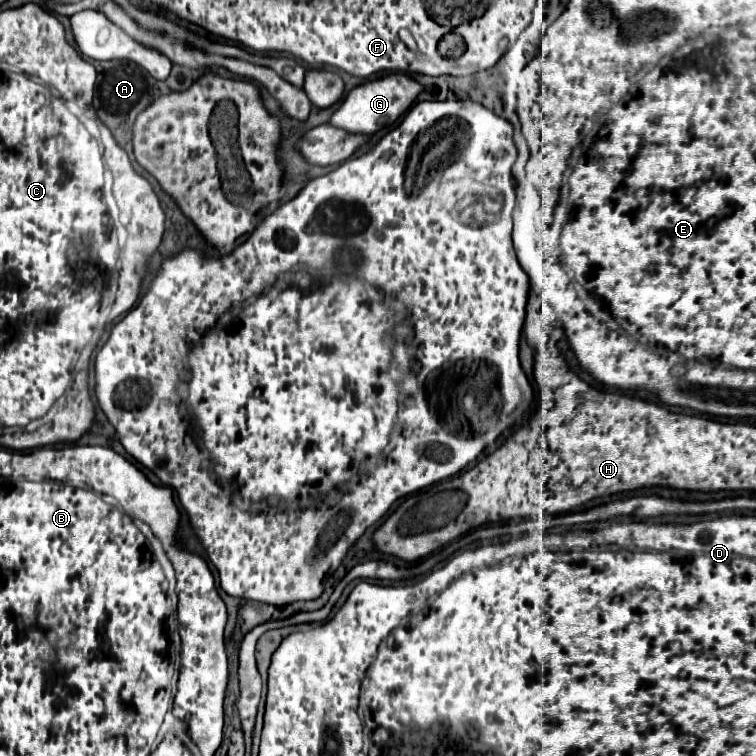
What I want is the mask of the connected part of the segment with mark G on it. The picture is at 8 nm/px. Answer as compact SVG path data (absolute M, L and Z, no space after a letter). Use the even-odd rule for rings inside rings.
M390 73L386 77L366 81L358 87L354 87L346 95L346 101L332 115L330 123L346 129L348 133L376 133L382 127L392 125L414 103L414 99L420 93L422 93L422 85L418 81L414 81L412 77L408 77L404 73Z

